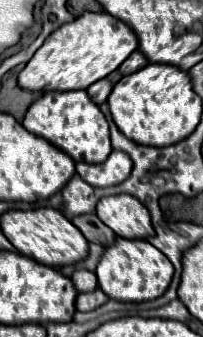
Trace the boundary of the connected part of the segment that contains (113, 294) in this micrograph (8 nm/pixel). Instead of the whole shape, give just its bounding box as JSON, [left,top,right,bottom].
[97,238,175,302]

